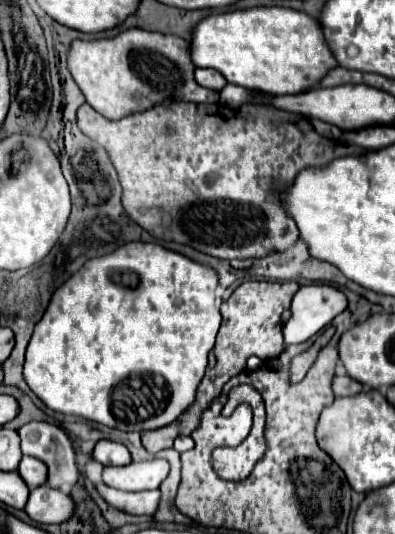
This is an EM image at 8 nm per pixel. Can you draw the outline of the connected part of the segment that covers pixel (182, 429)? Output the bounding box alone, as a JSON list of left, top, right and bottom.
[141,280,299,454]

